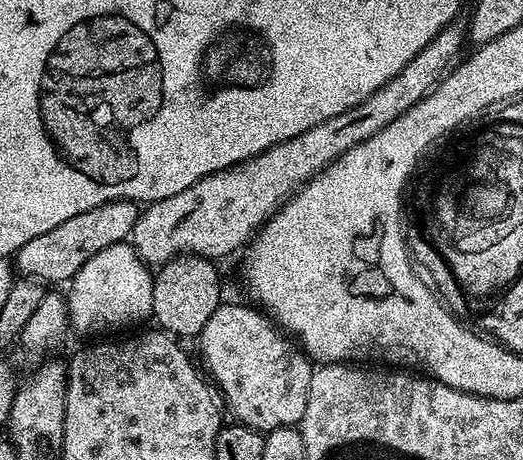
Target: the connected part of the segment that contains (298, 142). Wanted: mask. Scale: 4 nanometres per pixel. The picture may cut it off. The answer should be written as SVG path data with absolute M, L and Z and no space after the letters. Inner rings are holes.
M456 21L450 23L445 29L441 29L441 33L437 33L437 37L433 37L433 41L429 41L429 45L425 45L425 49L421 49L421 53L417 53L417 57L413 57L413 61L409 61L409 65L405 65L405 69L401 69L401 73L397 77L385 81L385 85L381 85L381 89L377 89L377 93L365 97L365 101L361 101L361 105L357 105L337 117L329 117L329 121L321 121L321 125L313 125L313 129L309 129L289 141L281 141L277 145L265 149L259 155L254 155L252 159L247 159L244 163L239 164L238 167L230 167L224 171L213 173L209 177L189 185L189 189L181 189L181 193L177 193L173 197L165 197L156 203L146 204L139 212L137 225L133 225L131 230L129 240L131 246L148 265L162 265L169 262L170 259L176 259L179 255L204 255L207 259L219 261L222 255L237 250L239 246L240 250L267 222L267 218L286 199L290 199L304 183L309 182L318 171L325 170L334 159L341 157L349 149L353 149L353 145L361 145L361 141L369 141L369 137L373 137L373 133L381 133L381 129L385 129L385 125L397 121L397 117L401 117L401 113L413 109L413 105L417 105L417 101L425 98L439 84L440 79L448 74L452 64L460 58L459 50L463 47L463 39L465 43L465 27L464 24L463 27L461 24L462 22Z

